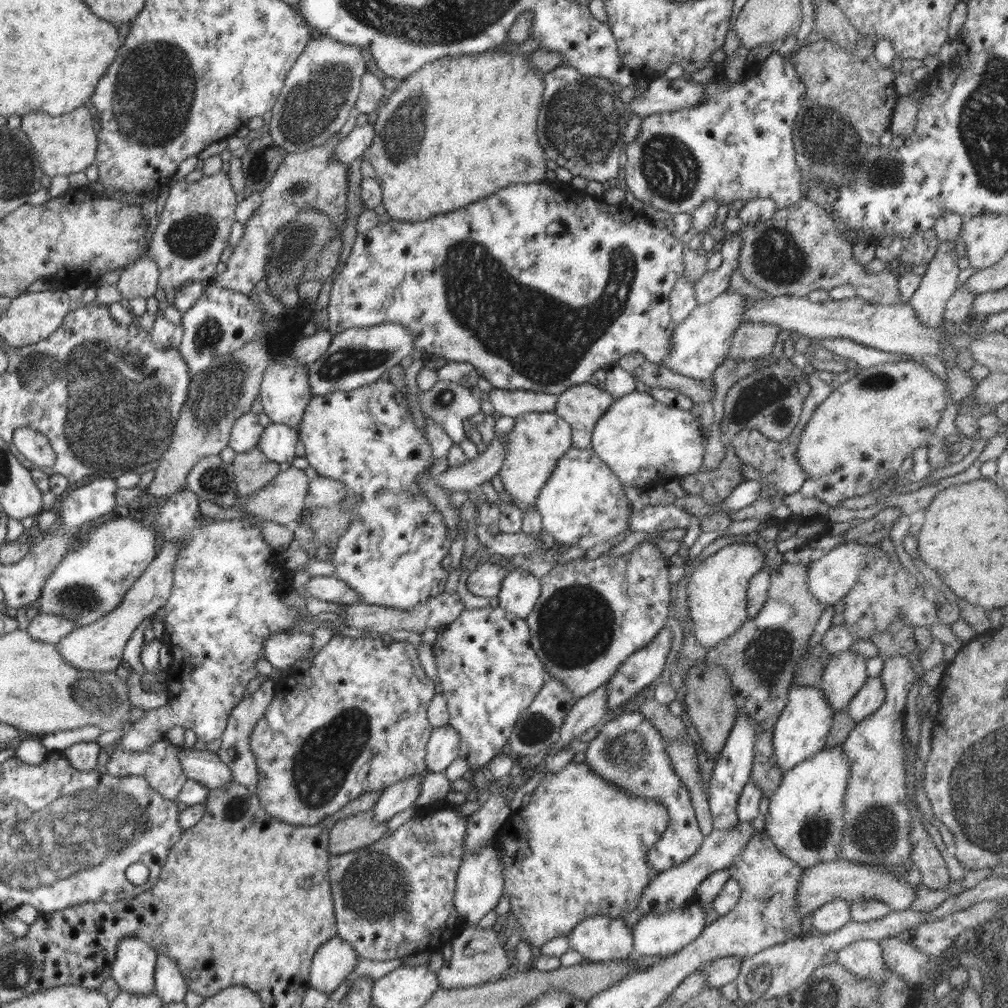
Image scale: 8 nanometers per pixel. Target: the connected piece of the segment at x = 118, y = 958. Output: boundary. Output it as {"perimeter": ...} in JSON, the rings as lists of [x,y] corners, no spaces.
{"perimeter":[[[138,937],[120,939],[111,966],[111,977],[122,992],[148,996],[155,992],[157,952]]]}

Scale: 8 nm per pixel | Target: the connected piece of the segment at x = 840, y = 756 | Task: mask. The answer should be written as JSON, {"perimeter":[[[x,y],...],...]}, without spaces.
{"perimeter":[[[840,746],[820,749],[815,755],[799,762],[795,767],[785,771],[780,786],[771,796],[769,813],[765,816],[767,835],[778,850],[798,864],[803,870],[819,864],[837,860],[838,850],[844,834],[844,793],[847,789],[850,769]]]}

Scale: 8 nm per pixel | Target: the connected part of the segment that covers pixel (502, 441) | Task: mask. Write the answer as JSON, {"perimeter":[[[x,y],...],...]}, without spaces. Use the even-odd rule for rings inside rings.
{"perimeter":[[[497,435],[490,446],[473,460],[459,467],[449,466],[437,480],[443,492],[476,491],[499,474],[506,453],[506,435]]]}

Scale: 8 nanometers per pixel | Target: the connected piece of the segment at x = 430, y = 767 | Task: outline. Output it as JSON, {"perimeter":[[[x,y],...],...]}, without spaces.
{"perimeter":[[[449,724],[433,728],[427,742],[425,763],[428,771],[443,773],[460,752],[460,735]]]}

